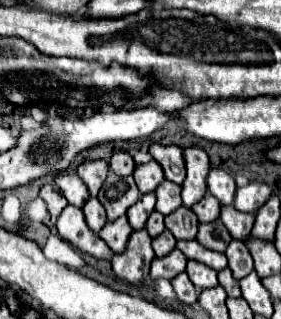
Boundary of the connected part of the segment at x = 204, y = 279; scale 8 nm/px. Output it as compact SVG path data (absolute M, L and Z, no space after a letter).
M188 260L188 266L186 266L186 274L188 278L192 280L192 284L198 288L198 290L204 290L204 288L212 288L212 286L218 286L218 278L216 278L216 272L210 270L208 266L204 266L202 262L194 262L194 260Z

